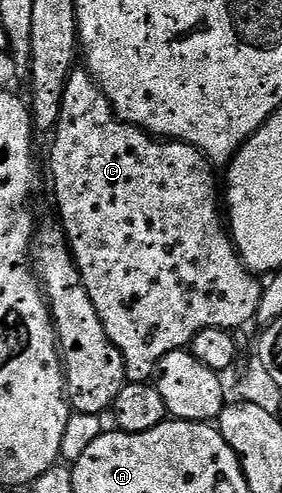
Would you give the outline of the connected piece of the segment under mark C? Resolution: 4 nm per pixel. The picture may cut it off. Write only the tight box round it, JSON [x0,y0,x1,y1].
[50,67,264,384]

